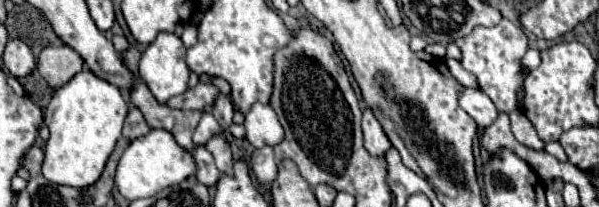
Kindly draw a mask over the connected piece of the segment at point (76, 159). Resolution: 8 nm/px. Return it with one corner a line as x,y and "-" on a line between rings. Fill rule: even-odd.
87,67
69,83
59,87
45,107
43,121
51,135
45,145
43,177
57,185
89,187
93,185
109,159
127,117
127,101
117,85
97,77

